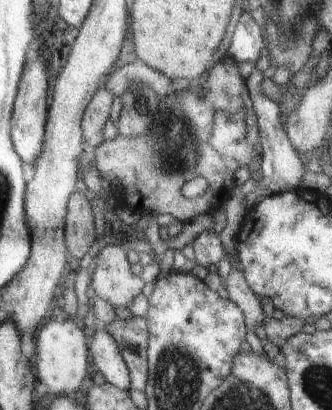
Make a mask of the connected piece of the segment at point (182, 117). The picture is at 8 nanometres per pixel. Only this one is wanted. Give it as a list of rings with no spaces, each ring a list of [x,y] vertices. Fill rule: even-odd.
[[[229,56],[219,63],[212,64],[201,80],[201,93],[196,90],[183,90],[183,92],[172,92],[159,98],[157,114],[151,118],[151,126],[147,132],[143,132],[137,138],[123,138],[121,134],[113,140],[107,140],[94,149],[95,167],[108,182],[119,180],[121,188],[125,193],[126,207],[129,210],[141,214],[142,211],[155,211],[157,214],[170,214],[175,220],[182,223],[189,222],[195,215],[200,213],[213,213],[217,211],[233,193],[235,188],[235,172],[242,165],[247,165],[252,159],[261,154],[261,141],[259,138],[259,125],[257,115],[252,106],[251,98],[247,90],[245,77],[239,72],[238,64]],[[217,110],[230,112],[228,120],[233,119],[239,112],[245,112],[246,135],[243,139],[233,141],[225,145],[224,153],[220,154],[210,143],[209,138],[214,127],[214,114]],[[201,176],[208,182],[203,195],[194,199],[187,199],[181,194],[181,187],[185,182]]]

